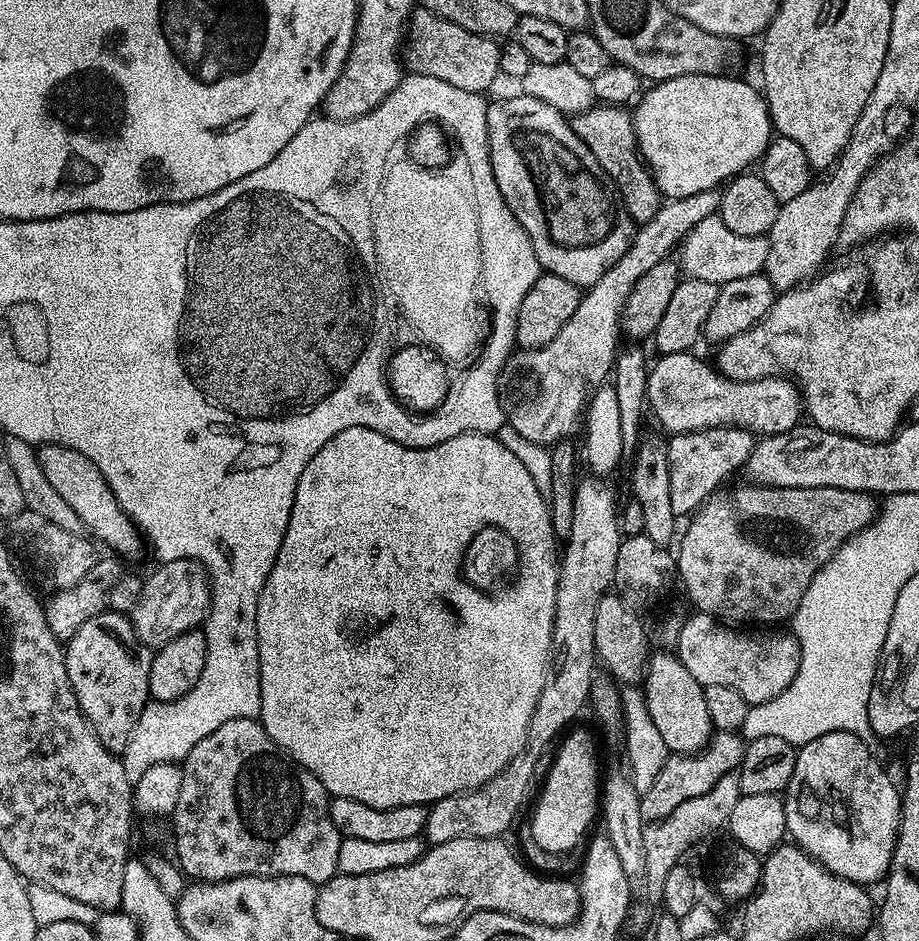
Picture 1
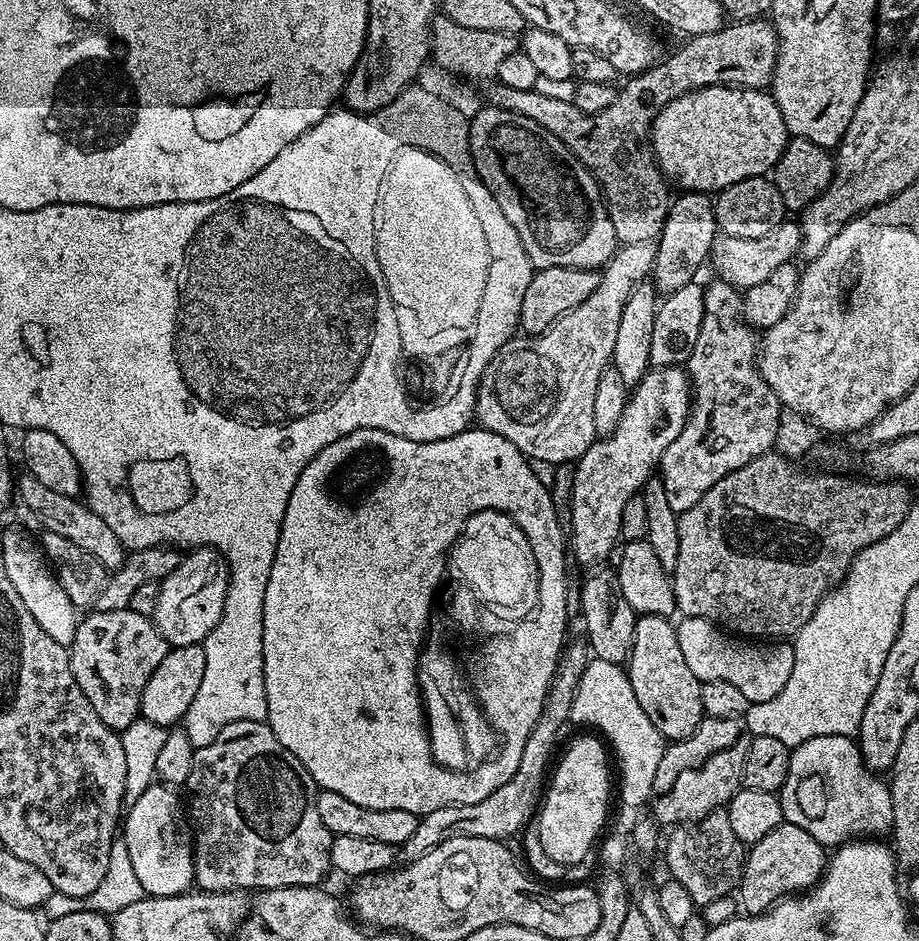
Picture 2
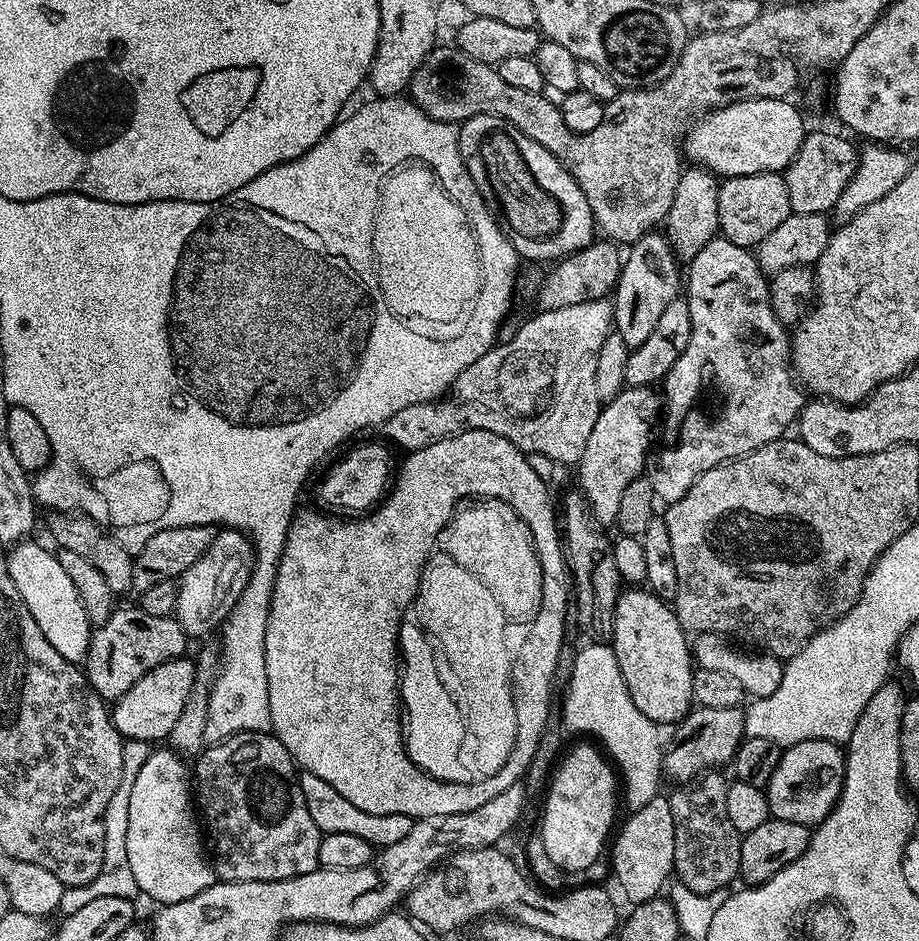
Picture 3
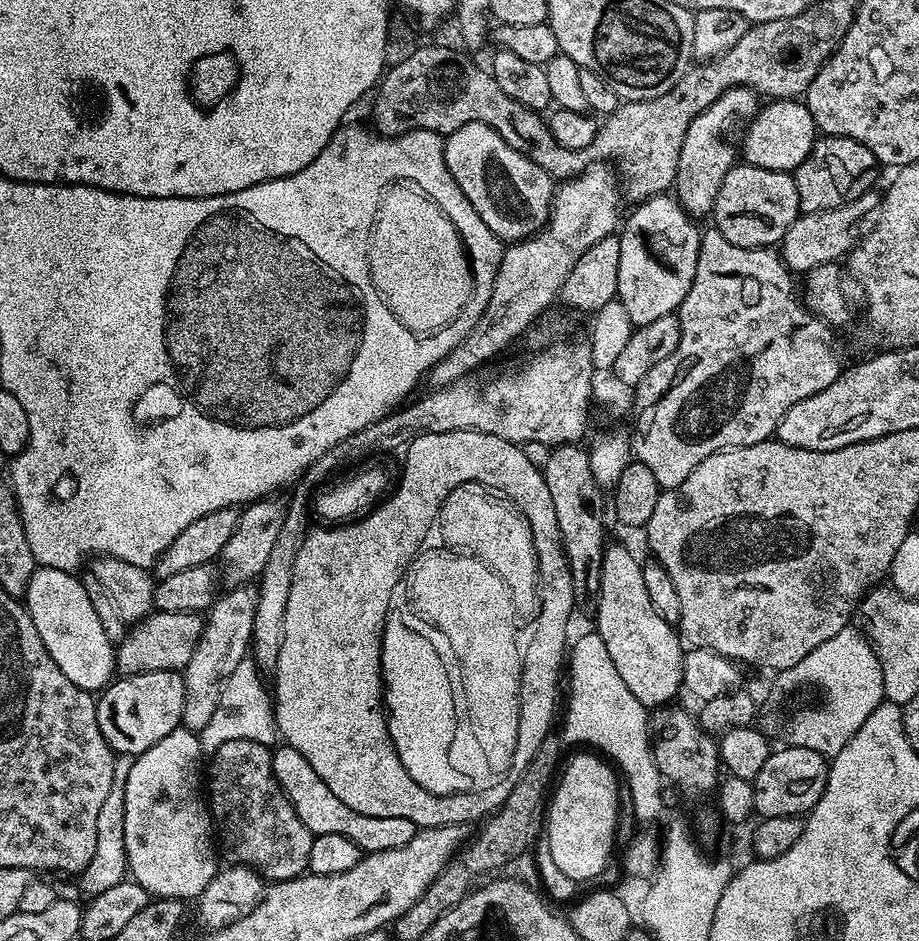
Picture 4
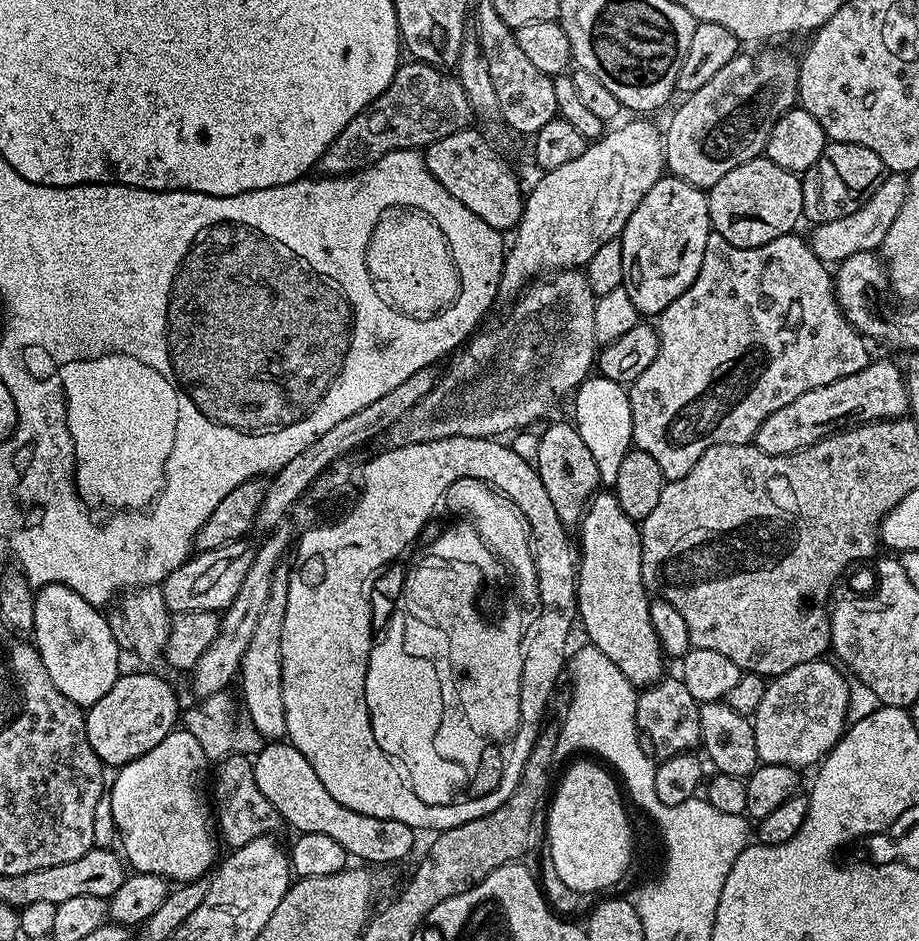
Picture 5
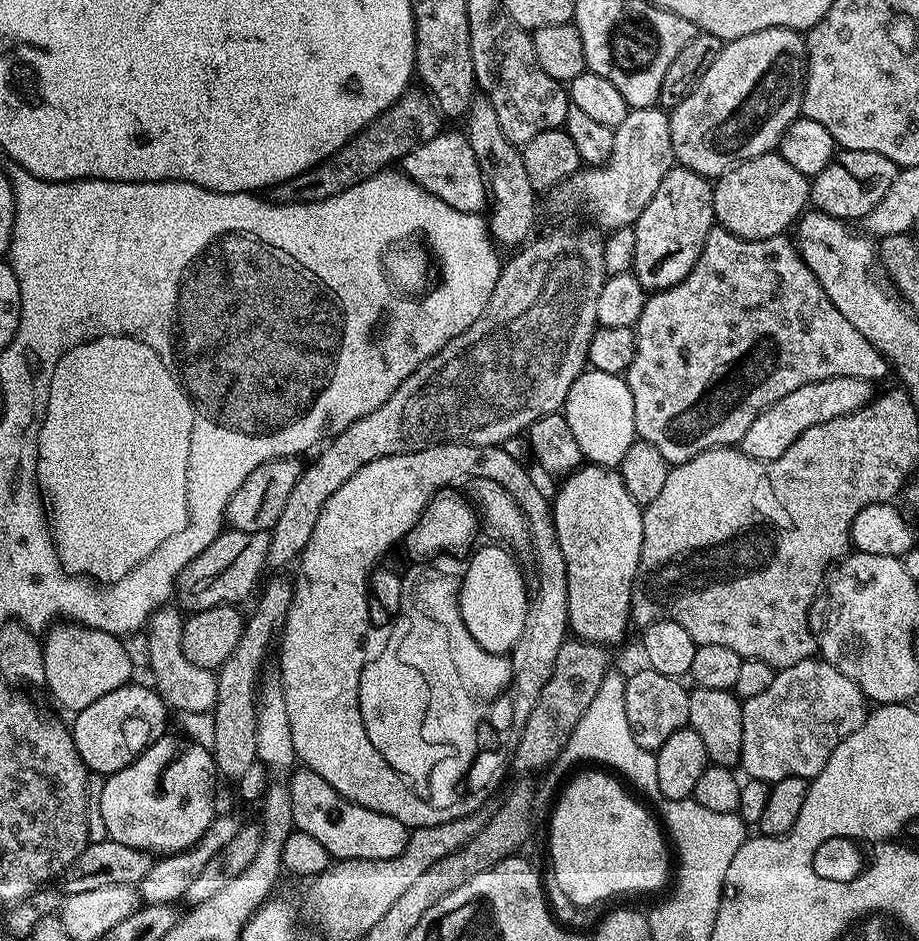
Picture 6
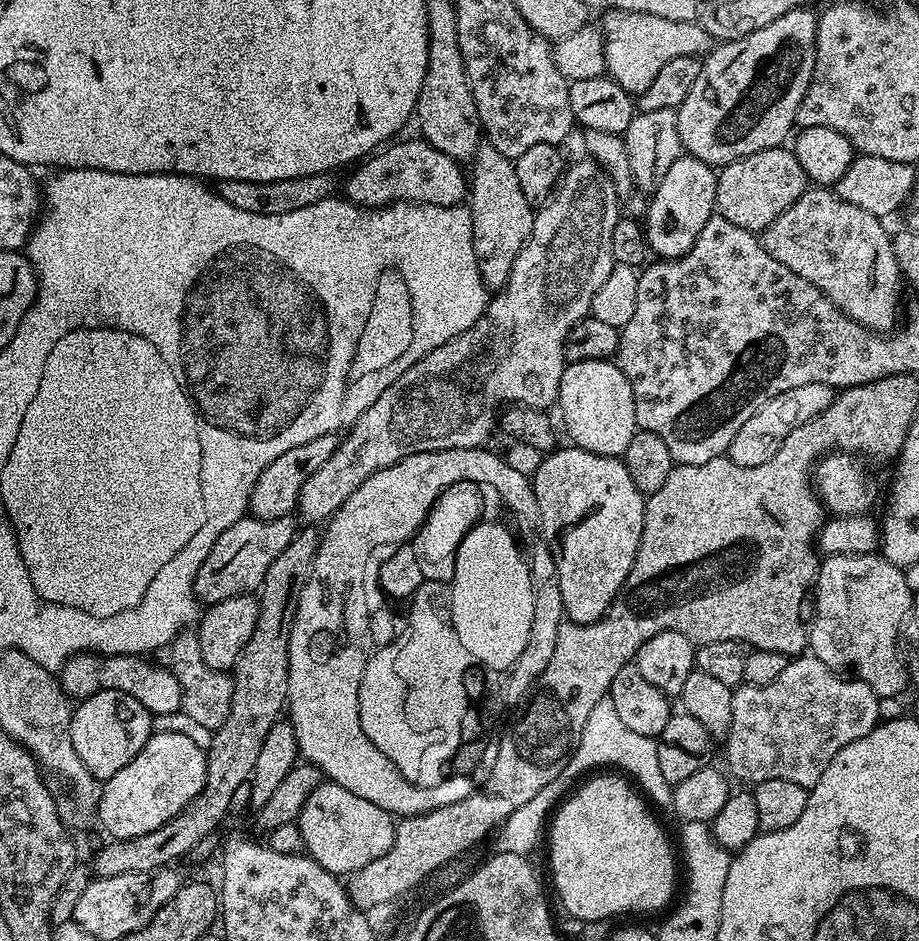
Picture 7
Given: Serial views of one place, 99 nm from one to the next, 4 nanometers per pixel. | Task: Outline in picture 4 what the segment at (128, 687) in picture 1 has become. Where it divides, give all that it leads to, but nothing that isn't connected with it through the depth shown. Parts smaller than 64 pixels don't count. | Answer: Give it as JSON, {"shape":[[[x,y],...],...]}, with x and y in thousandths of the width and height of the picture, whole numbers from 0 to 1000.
{"shape":[[[166,649],[151,663],[145,663],[135,673],[135,679],[125,685],[126,714],[132,719],[149,718],[151,714],[185,712],[196,714],[207,704],[215,678],[220,678],[223,656],[217,650]]]}

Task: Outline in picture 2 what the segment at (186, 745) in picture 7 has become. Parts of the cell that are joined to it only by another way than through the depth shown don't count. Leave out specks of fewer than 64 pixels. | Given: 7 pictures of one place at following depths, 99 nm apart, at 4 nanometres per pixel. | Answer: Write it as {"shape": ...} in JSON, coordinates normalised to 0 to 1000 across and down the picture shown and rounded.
{"shape":[[[166,831],[138,855],[133,871],[133,892],[141,903],[141,917],[150,928],[155,946],[163,952],[196,952],[210,943],[211,881],[202,866],[201,855],[192,847],[193,838],[177,831]]]}

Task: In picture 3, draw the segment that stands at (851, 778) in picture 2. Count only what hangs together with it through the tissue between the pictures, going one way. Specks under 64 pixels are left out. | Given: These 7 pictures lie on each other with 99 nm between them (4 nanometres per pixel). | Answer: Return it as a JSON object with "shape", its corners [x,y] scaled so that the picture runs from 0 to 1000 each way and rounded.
{"shape":[[[874,786],[856,792],[834,835],[836,862],[843,870],[887,878],[901,868],[918,834],[919,796],[902,786]]]}

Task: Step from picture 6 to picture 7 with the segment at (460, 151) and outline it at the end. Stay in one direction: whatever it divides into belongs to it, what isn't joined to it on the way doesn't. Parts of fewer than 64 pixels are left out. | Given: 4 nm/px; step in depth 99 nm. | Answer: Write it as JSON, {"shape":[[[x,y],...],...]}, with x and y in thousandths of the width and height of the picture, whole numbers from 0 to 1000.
{"shape":[[[460,147],[452,148],[453,149],[432,148],[430,151],[423,152],[417,159],[402,165],[399,169],[386,180],[388,183],[379,191],[378,211],[382,213],[384,217],[391,217],[394,221],[416,221],[432,215],[443,215],[445,217],[476,217],[477,219],[485,219],[486,221],[504,218],[511,203],[511,196],[507,190],[506,180],[504,183],[504,181],[501,180],[504,177],[502,177],[498,171],[494,168],[490,168],[485,164],[481,164],[481,159],[472,159],[472,155],[468,155],[465,149]]]}

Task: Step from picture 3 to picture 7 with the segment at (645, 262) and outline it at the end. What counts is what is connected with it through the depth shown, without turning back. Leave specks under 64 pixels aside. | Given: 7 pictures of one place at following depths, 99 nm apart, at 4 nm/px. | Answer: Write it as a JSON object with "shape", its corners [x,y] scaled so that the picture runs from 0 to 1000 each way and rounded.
{"shape":[[[741,164],[733,176],[725,181],[725,189],[720,189],[714,203],[708,205],[703,233],[700,235],[705,262],[715,273],[745,272],[751,261],[755,261],[764,240],[768,240],[768,236],[777,228],[779,189],[776,175],[748,164]]]}

